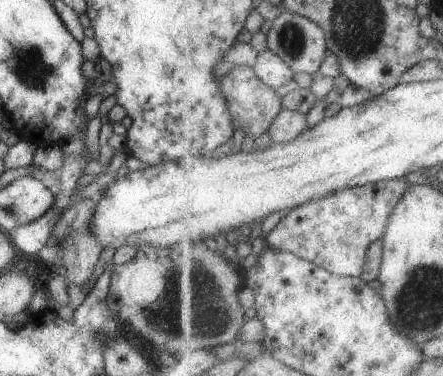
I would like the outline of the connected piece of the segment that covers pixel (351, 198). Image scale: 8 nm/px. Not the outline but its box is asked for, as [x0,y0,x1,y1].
[267,178,412,277]

